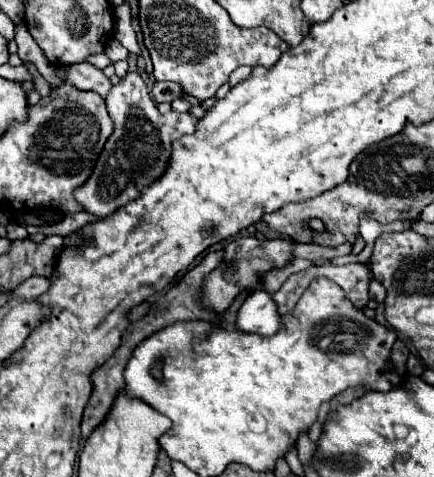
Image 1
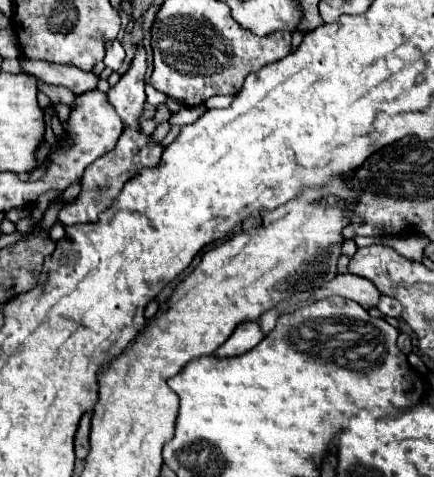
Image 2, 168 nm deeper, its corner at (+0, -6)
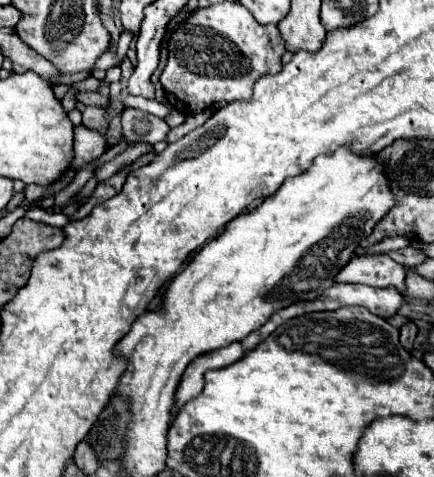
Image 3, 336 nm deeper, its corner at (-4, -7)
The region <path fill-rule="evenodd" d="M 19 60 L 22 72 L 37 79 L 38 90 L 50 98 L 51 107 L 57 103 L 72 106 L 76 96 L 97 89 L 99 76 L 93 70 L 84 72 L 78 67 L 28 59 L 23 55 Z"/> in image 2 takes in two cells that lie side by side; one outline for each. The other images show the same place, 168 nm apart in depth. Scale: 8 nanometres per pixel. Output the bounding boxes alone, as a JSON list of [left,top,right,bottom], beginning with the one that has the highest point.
[[19,55,99,96],[37,81,77,107]]

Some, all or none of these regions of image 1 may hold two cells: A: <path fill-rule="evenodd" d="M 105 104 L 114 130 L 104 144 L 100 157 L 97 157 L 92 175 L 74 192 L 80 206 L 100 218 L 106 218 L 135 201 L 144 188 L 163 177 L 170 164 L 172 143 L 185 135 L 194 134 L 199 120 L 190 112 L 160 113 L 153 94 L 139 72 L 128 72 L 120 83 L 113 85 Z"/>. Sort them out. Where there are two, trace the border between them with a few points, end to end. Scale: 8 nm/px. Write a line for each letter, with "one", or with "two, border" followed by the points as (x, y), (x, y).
A: one

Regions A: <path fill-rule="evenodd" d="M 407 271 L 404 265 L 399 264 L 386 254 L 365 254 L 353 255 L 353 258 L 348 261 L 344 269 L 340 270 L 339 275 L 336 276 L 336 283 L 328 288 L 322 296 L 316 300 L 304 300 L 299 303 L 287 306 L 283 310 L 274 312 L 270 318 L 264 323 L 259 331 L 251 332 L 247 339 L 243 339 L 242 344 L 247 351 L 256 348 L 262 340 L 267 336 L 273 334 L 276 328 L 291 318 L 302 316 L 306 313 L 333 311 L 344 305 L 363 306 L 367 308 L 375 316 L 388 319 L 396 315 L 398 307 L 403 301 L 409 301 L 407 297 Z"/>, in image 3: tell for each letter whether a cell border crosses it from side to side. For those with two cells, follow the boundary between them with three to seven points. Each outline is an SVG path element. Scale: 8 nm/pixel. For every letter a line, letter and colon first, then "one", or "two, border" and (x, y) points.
A: two, border (336, 283), (341, 281), (379, 287), (392, 286), (404, 299)

